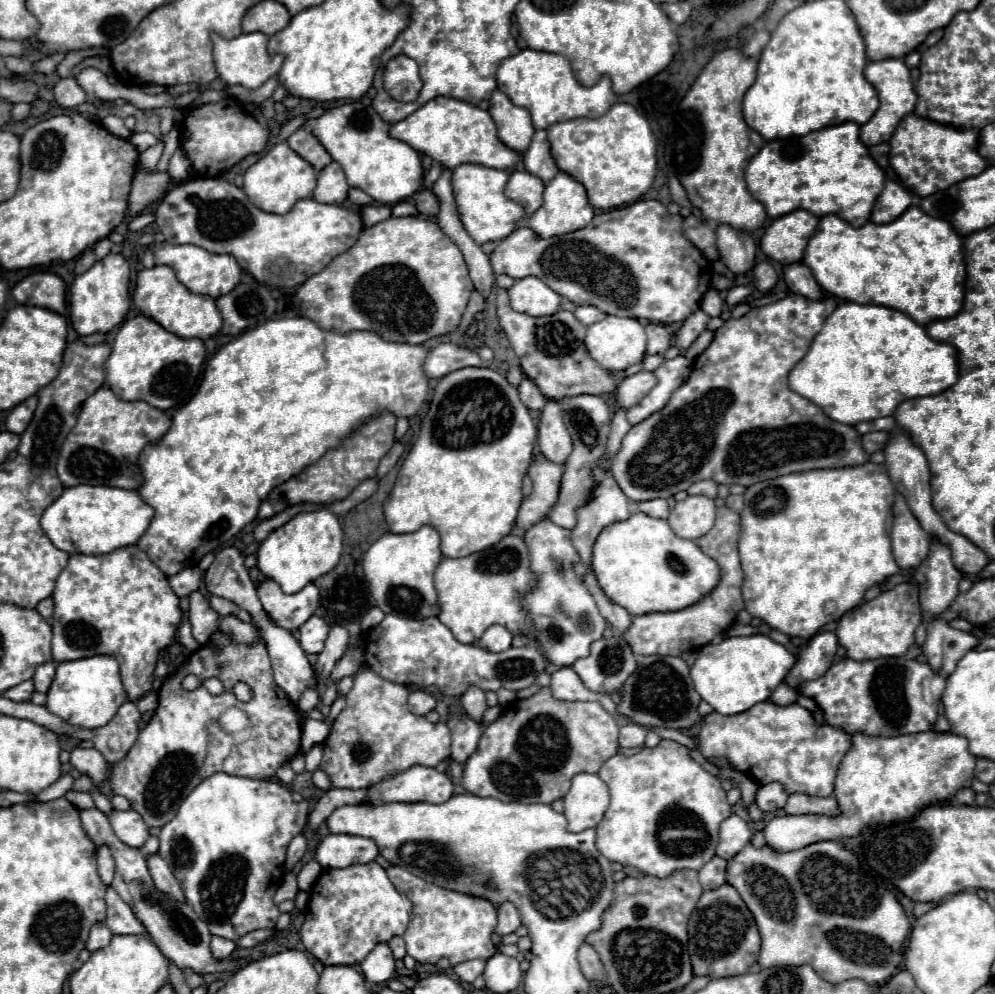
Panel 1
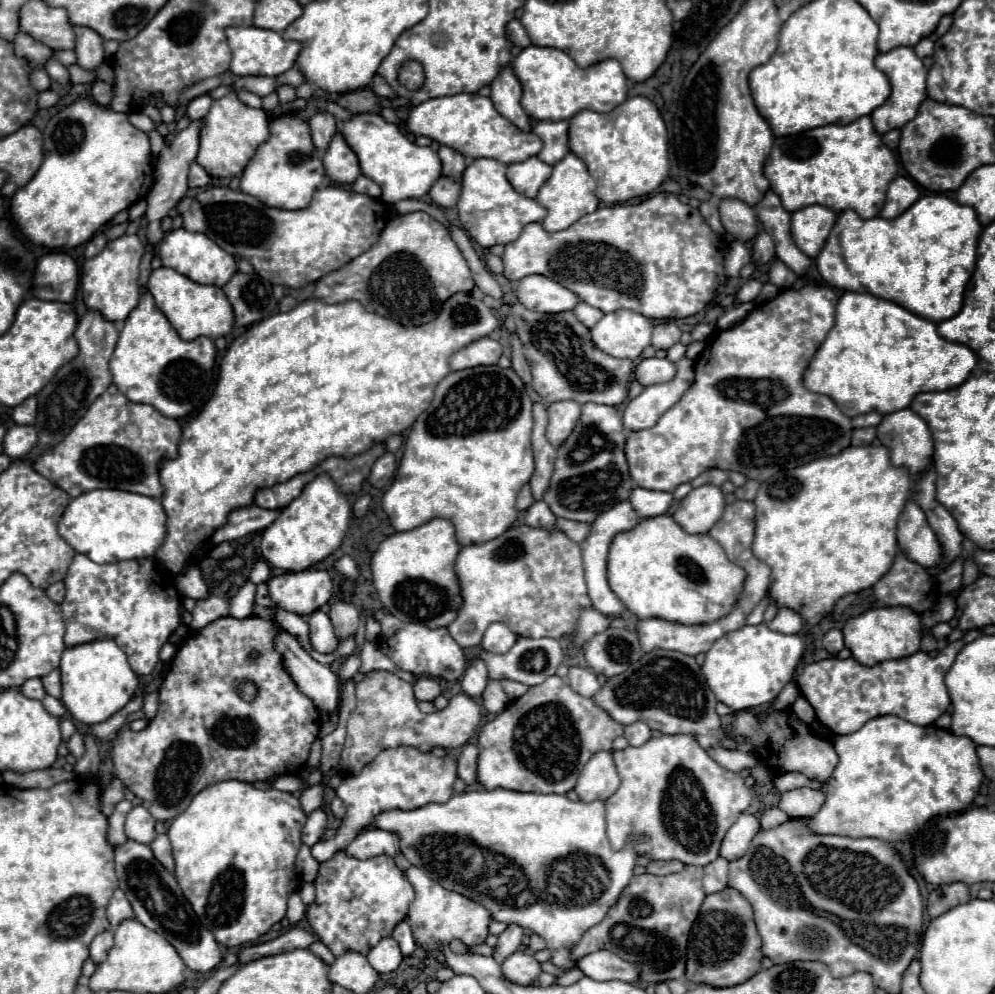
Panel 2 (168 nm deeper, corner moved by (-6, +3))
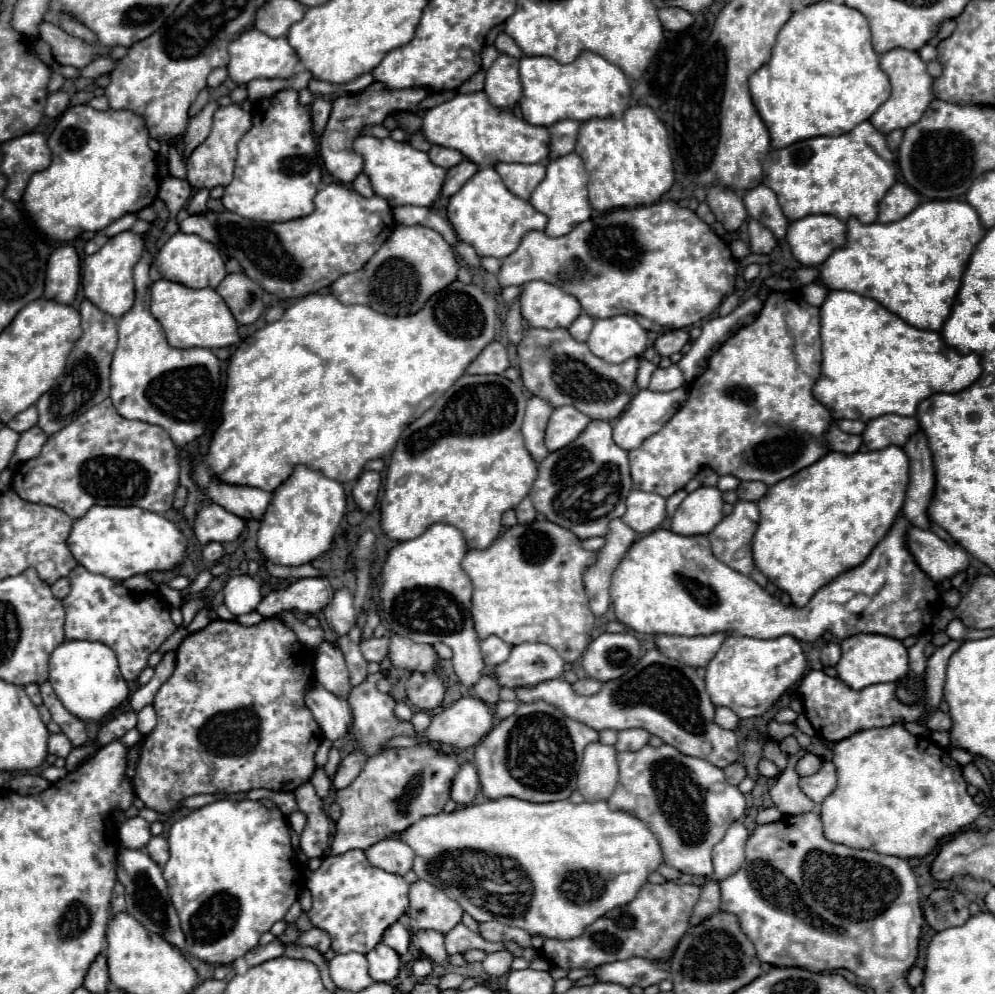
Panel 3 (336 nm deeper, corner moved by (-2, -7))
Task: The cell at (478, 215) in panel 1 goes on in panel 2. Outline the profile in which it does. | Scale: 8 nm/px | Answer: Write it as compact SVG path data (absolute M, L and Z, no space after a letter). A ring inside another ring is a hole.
M474 159L462 177L462 193L458 199L458 217L466 233L480 245L508 245L518 239L524 225L542 221L546 217L546 209L538 205L534 199L514 191L510 181L506 179L506 165L496 159Z

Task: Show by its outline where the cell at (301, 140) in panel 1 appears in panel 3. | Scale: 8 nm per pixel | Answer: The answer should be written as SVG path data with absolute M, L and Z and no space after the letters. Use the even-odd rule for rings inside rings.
M316 99L316 101L312 103L312 123L314 123L314 133L316 133L318 137L322 135L326 123L328 123L330 109L332 109L332 105L330 105L328 101L324 101L324 99Z

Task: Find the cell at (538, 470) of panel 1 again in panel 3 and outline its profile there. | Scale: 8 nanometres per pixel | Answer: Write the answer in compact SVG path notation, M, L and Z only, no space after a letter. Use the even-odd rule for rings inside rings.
M532 397L528 401L522 435L524 435L528 453L534 457L536 463L542 463L548 455L548 449L542 441L542 433L546 431L546 421L550 419L550 413L552 413L552 407L546 405L546 401L542 401L540 397Z

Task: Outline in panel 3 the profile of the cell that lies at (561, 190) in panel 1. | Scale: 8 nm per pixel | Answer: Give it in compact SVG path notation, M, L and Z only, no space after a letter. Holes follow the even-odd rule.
M568 153L566 157L558 157L556 161L546 165L546 179L534 189L530 195L530 205L548 217L548 225L544 229L550 237L562 237L574 229L574 225L588 221L592 215L592 207L588 203L588 177L582 159L576 153Z

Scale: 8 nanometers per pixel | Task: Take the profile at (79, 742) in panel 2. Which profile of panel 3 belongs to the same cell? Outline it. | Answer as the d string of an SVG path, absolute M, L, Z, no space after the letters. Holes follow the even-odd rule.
M58 733L58 735L50 735L48 751L50 751L52 755L66 759L66 757L70 755L72 749L74 749L74 747L72 747L72 743L70 743L70 739L68 739L66 735L62 735L62 733Z

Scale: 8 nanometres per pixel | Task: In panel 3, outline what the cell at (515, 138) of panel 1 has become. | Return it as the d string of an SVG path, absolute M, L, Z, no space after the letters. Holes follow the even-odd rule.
M500 55L492 67L486 71L486 83L484 93L488 95L488 101L502 109L502 111L514 111L522 97L522 85L518 77L518 59Z

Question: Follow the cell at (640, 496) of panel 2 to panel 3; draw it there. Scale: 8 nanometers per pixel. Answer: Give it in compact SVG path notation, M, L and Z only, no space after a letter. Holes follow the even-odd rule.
M634 489L626 499L626 513L622 521L636 533L650 533L666 519L666 499L656 493Z

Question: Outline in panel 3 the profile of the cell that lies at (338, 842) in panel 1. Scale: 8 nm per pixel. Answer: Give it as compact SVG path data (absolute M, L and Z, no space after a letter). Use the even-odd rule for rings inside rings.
M396 837L384 839L384 841L368 847L364 853L366 853L370 865L384 869L388 873L396 873L396 875L408 873L412 867L412 859L414 859L414 851Z

